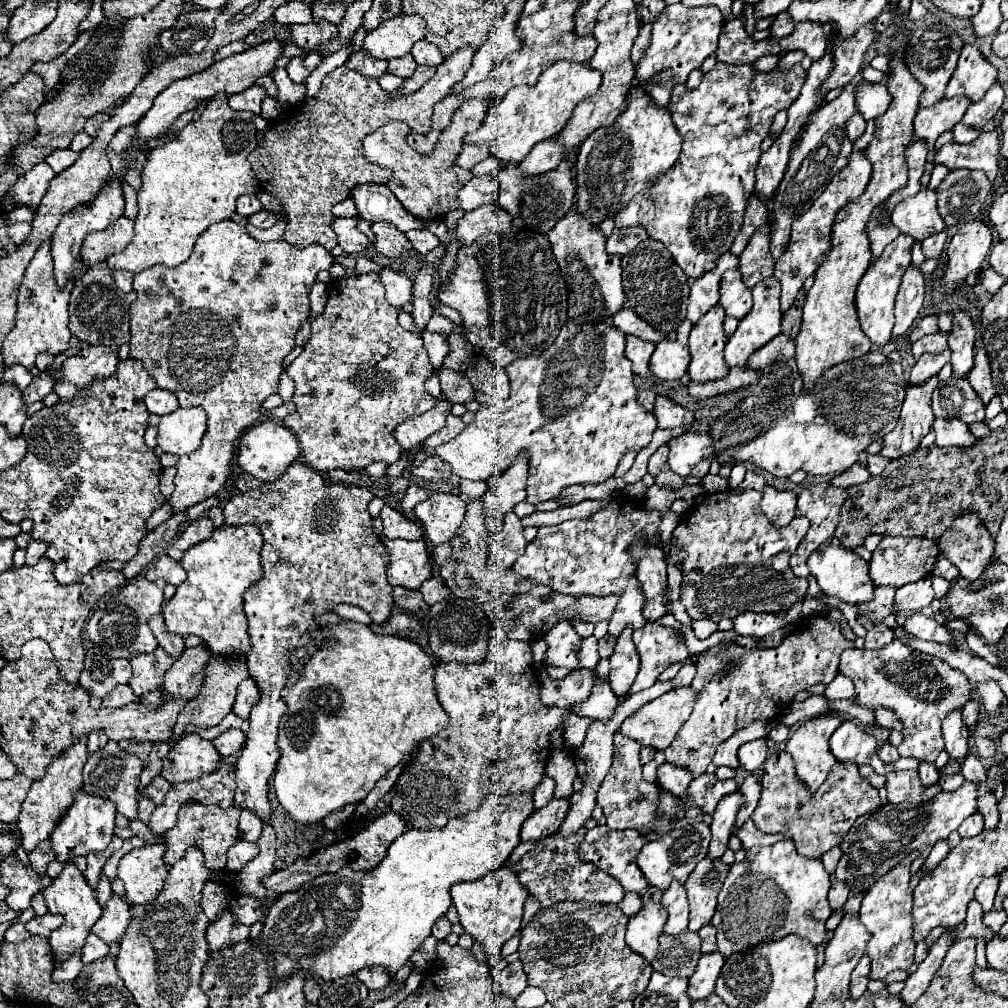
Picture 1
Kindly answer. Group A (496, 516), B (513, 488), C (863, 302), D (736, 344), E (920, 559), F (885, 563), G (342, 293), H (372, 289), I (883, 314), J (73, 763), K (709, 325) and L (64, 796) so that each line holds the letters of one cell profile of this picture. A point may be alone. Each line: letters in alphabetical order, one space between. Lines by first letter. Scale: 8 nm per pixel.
A B
C I
D
E F
G H
J L
K

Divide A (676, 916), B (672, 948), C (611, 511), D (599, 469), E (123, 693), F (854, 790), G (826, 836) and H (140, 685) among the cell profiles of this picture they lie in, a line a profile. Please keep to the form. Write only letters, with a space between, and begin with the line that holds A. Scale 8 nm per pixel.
A
B
C
D
E
F G
H

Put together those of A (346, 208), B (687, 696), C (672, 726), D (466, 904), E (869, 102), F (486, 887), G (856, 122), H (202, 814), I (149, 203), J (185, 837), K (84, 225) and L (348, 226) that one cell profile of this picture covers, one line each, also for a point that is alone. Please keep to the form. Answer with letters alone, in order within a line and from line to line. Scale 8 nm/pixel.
A
B C
D F
E
G
H J
I
K
L

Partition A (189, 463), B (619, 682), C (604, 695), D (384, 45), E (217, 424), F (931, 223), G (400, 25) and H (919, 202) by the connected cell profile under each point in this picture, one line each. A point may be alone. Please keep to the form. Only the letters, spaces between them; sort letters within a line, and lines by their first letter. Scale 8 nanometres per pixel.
A E
B
C
D G
F H

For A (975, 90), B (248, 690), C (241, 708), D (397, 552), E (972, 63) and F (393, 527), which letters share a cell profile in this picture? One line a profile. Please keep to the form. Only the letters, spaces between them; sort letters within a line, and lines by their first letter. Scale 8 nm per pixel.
A E
B C
D
F

